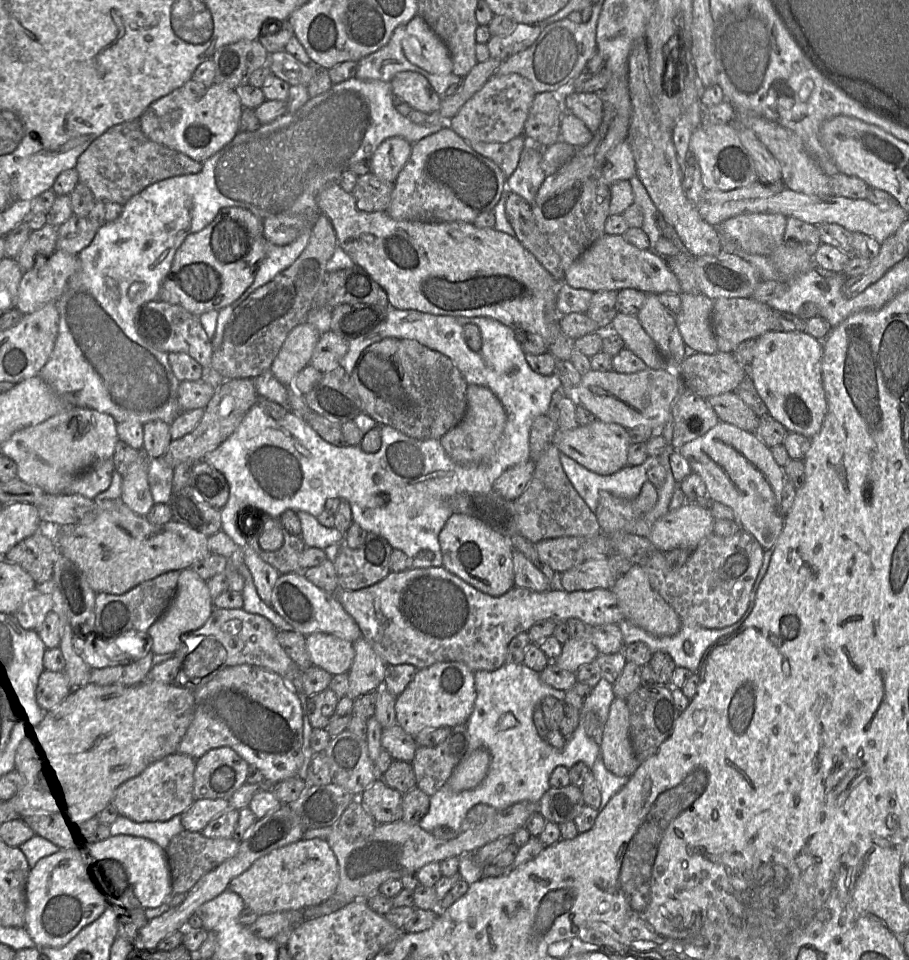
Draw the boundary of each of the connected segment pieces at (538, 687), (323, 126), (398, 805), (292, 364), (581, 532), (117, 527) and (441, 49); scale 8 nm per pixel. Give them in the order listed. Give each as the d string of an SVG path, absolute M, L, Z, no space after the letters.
M505 663L495 671L476 671L475 690L476 699L473 711L466 722L469 733L469 745L465 753L468 757L477 749L486 749L490 754L490 765L485 779L476 788L462 792L454 792L448 783L441 787L434 795L430 796L430 808L428 813L420 820L419 826L431 833L438 826L447 826L453 831L458 831L467 812L477 804L490 805L496 809L504 809L522 801L539 803L543 794L550 788L549 779L553 770L558 766L570 769L578 762L583 762L594 774L601 793L601 803L597 808L599 812L607 805L611 797L616 794L629 780L627 776L616 776L608 771L600 756L599 745L592 737L587 736L584 729L584 716L588 712L594 712L598 716L601 725L605 725L608 720L610 705L615 698L613 684L601 678L597 685L592 688L590 695L584 699L580 709L579 725L570 738L566 738L563 748L557 749L542 739L537 732L533 722L533 713L536 706L547 696L557 698L565 703L565 691L555 689L543 683L539 673L522 664Z
M353 77L341 83L333 84L325 93L310 98L298 111L294 113L287 112L269 124L260 125L255 131L239 131L228 145L204 161L200 172L174 176L158 181L131 197L123 205L120 216L115 221L105 222L97 230L93 241L78 254L80 260L79 269L70 278L64 292L57 301L60 318L55 346L49 360L41 369L39 376L70 405L94 408L111 415L117 423L135 420L145 424L149 421L161 420L171 425L174 419L181 413L178 405L178 386L180 381L173 373L169 364L168 353L151 346L138 333L136 328L136 315L144 304L159 299L161 285L170 271L177 249L189 234L198 232L211 223L219 210L224 207L246 208L260 220L264 220L273 215L286 214L302 215L307 220L312 220L312 223L316 223L321 213L317 204L319 193L327 186L337 183L342 173L349 169L351 165L362 160L370 160L377 147L384 140L391 137L402 137L409 143L414 144L426 136L434 134L443 128L450 127L450 119L442 116L428 125L417 125L411 122L395 109L393 97L394 95L389 83L383 81L360 80Z
M378 777L359 797L377 824L402 820L403 794Z
M307 321L288 334L270 371L284 385L293 385L295 376L308 364L321 334Z
M553 444L544 450L536 461L529 484L514 500L518 533L533 544L545 539L568 536L591 537L601 533L595 514L565 474L559 453L560 451Z
M121 498L98 500L96 515L91 523L65 523L59 528L60 554L68 556L82 568L96 593L116 595L124 594L138 584L166 572L191 568L194 563L211 554L208 538L174 520L165 524L154 524L145 516L133 512Z
M419 15L405 25L402 49L409 62L430 74L452 73L452 58L447 46Z

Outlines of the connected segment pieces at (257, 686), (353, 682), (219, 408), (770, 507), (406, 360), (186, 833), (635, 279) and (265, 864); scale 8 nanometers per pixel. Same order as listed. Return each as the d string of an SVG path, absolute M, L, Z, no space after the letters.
M242 664L225 668L211 681L193 691L195 714L178 746L179 752L199 759L214 748L231 746L249 765L259 768L265 781L269 783L275 784L297 776L304 760L301 702L298 695L279 674L262 666Z
M361 637L353 643L355 656L349 675L348 696L356 700L360 696L383 687L386 662L375 652L368 641Z
M252 378L227 379L215 390L204 408L204 414L197 426L181 438L172 440L162 456L172 468L183 462L196 463L216 449L238 427L249 409L257 402L258 393Z
M720 420L703 436L676 451L688 460L692 472L702 477L709 498L729 506L741 529L750 532L764 550L774 548L784 527L782 492L785 473L770 447L755 433Z
M384 338L379 342L369 345L358 357L350 376L360 398L362 412L373 418L378 425L391 426L411 438L418 440L440 439L445 433L461 422L467 411L467 388L469 384L465 380L463 374L459 371L450 358L420 344L415 340L404 338Z
M184 829L175 835L166 848L172 877L173 894L190 891L201 877L235 856L239 850L239 846L240 840L236 837L209 838L202 831Z
M605 233L565 271L564 281L571 287L592 292L634 288L645 293L682 293L678 278L660 256L649 250L637 248L622 235Z
M313 838L301 839L259 858L249 869L235 877L228 888L241 896L245 907L252 908L261 916L279 911L304 910L319 905L334 895L338 882L339 868L334 852L326 840Z

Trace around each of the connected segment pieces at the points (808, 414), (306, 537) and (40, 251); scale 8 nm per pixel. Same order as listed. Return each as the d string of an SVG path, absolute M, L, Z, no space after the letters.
M767 331L756 339L755 353L748 375L768 407L768 413L791 432L811 438L822 427L827 413L827 399L822 381L823 343L806 331Z
M297 511L296 513L301 522L301 537L307 547L324 550L332 544L344 543L345 534L335 527L327 528L321 525L315 516L307 512Z
M47 223L42 228L33 230L16 259L22 271L32 269L36 259L49 257L56 250L58 227Z

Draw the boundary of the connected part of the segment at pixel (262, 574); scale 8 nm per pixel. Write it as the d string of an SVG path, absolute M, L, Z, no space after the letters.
M247 541L247 546L241 550L241 553L242 553L242 561L247 565L252 574L257 593L267 605L271 606L270 601L271 601L272 589L276 581L278 580L280 573L273 566L265 562L254 550L252 550L248 546L248 541Z

